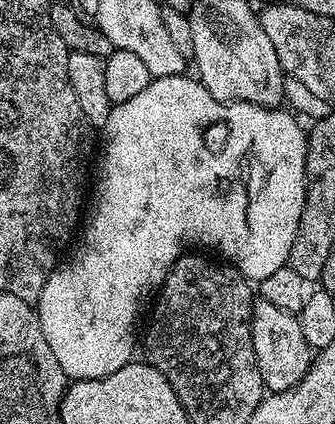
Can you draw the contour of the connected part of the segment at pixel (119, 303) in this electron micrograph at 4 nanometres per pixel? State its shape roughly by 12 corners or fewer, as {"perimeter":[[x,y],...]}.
{"perimeter":[[158,76],[114,104],[35,307],[70,381],[134,359],[173,263],[286,267],[292,111]]}

